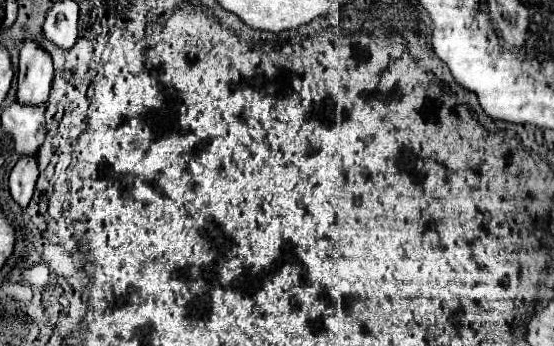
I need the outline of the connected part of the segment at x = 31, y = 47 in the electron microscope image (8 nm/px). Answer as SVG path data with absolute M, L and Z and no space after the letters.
M24 42L20 50L16 102L22 106L46 104L52 86L52 72L50 56L36 42Z

